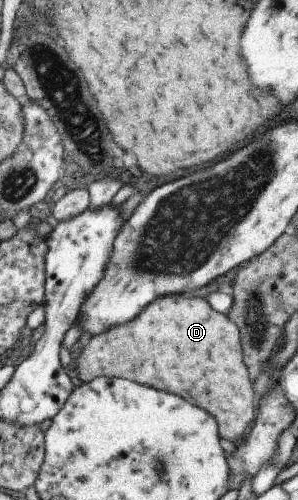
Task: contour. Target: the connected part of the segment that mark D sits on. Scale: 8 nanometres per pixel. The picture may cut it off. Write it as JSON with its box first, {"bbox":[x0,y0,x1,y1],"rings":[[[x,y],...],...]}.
{"bbox":[77,297,261,444],"rings":[[[161,297],[133,325],[94,336],[79,357],[77,370],[83,382],[105,375],[129,377],[161,391],[179,393],[209,409],[220,421],[222,437],[236,444],[249,436],[260,413],[261,402],[245,359],[240,325],[217,313],[203,297]]]}

